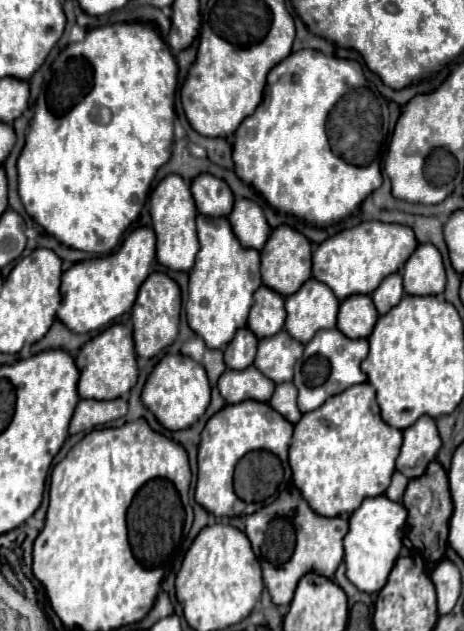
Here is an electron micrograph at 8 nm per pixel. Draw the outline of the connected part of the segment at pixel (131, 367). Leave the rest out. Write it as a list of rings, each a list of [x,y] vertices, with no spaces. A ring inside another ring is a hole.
[[[113,324],[107,330],[103,330],[99,336],[89,340],[75,358],[77,368],[81,372],[79,376],[79,396],[89,400],[115,400],[125,394],[137,384],[137,358],[133,348],[133,334],[123,324]]]

